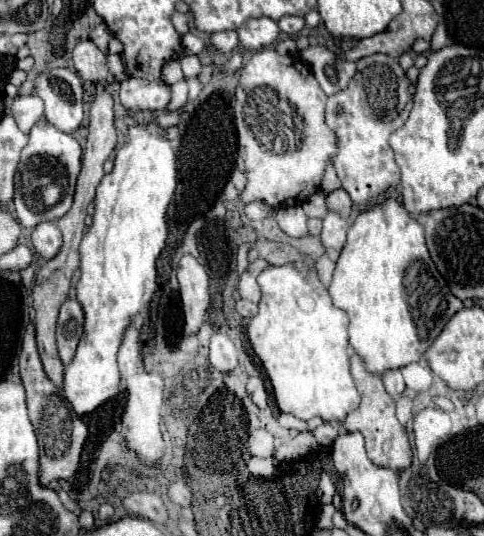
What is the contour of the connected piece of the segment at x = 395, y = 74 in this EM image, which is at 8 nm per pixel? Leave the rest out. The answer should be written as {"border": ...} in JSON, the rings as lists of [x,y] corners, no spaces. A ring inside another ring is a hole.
{"border":[[[376,53],[362,57],[356,65],[358,71],[350,85],[344,91],[328,97],[324,119],[326,125],[338,135],[338,155],[334,159],[334,167],[338,179],[342,181],[342,189],[350,195],[356,207],[364,207],[388,187],[396,187],[400,183],[400,171],[394,161],[394,151],[388,145],[388,137],[408,119],[414,85],[398,61],[390,55]],[[338,105],[344,107],[342,115],[334,113]]]}

